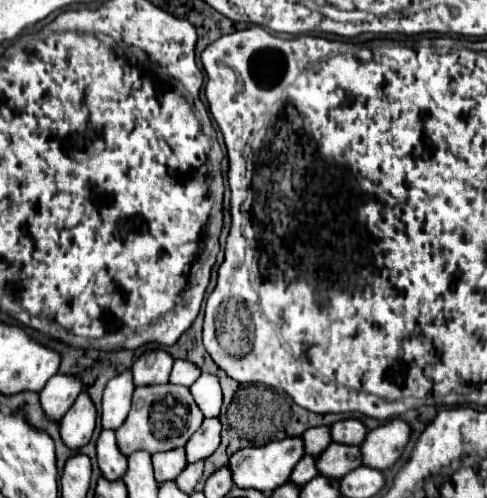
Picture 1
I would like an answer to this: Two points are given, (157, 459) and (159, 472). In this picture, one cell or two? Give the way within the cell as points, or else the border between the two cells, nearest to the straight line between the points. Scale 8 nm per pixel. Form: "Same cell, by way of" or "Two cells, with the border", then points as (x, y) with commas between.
Same cell, by way of (158, 466)

